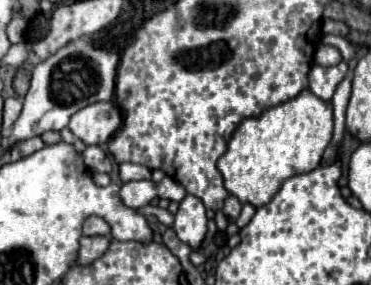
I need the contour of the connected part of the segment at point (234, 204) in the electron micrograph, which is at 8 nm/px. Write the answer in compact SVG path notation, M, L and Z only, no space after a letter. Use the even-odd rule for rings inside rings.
M229 196L229 198L225 200L225 206L223 206L223 214L225 214L227 218L235 220L235 218L239 216L239 212L241 212L241 202L239 202L235 196Z

